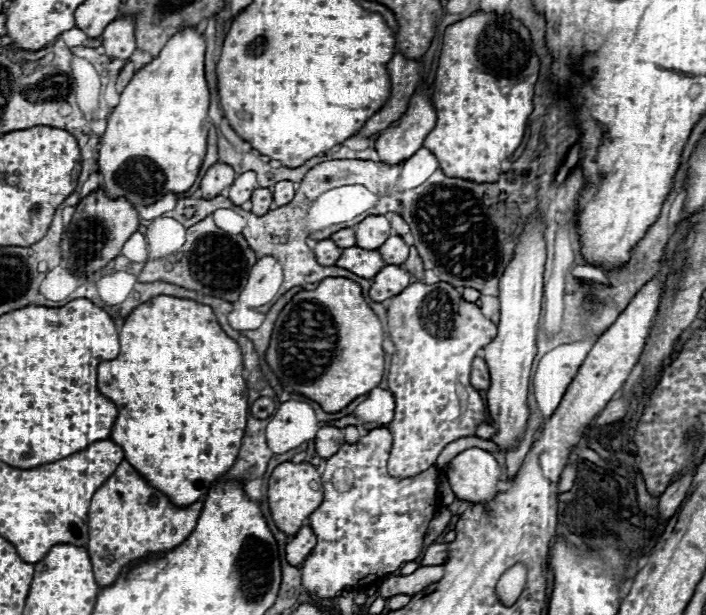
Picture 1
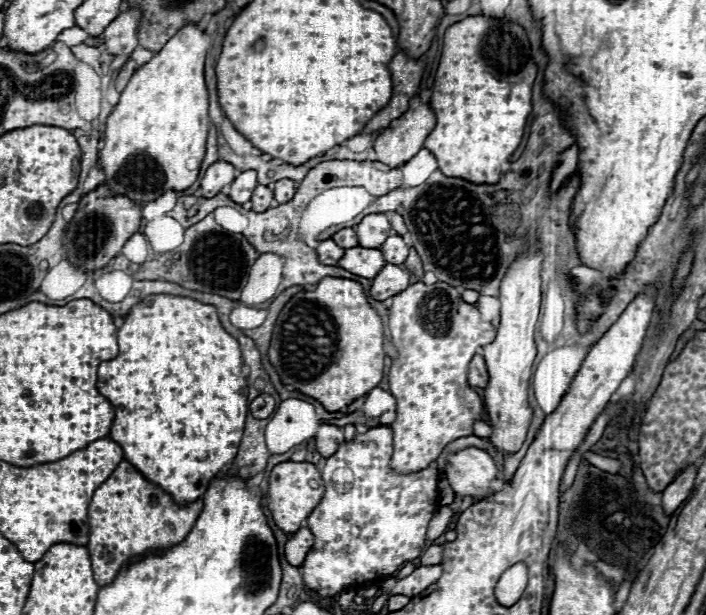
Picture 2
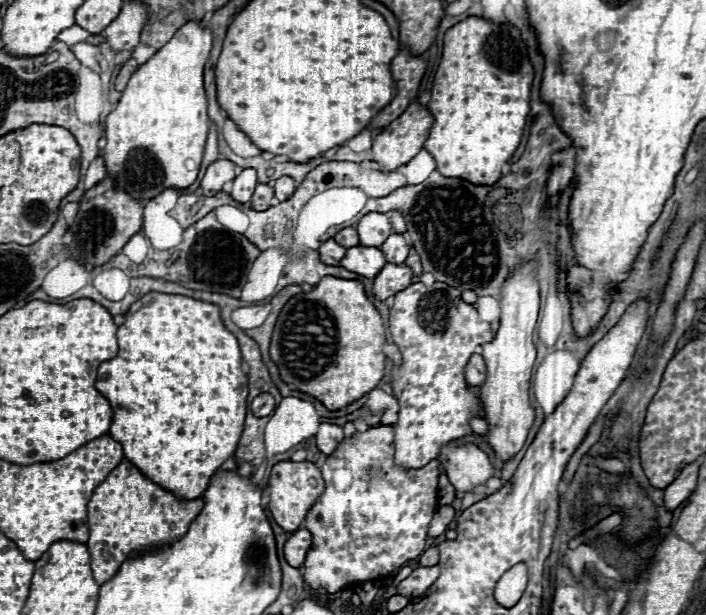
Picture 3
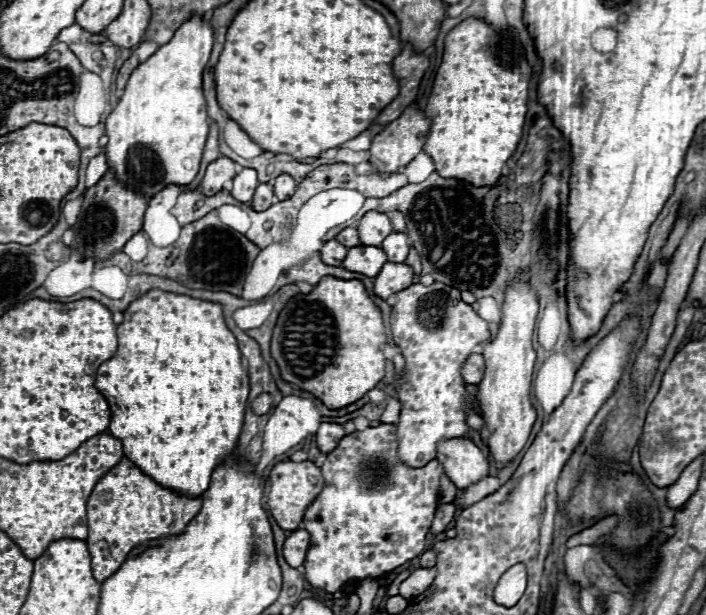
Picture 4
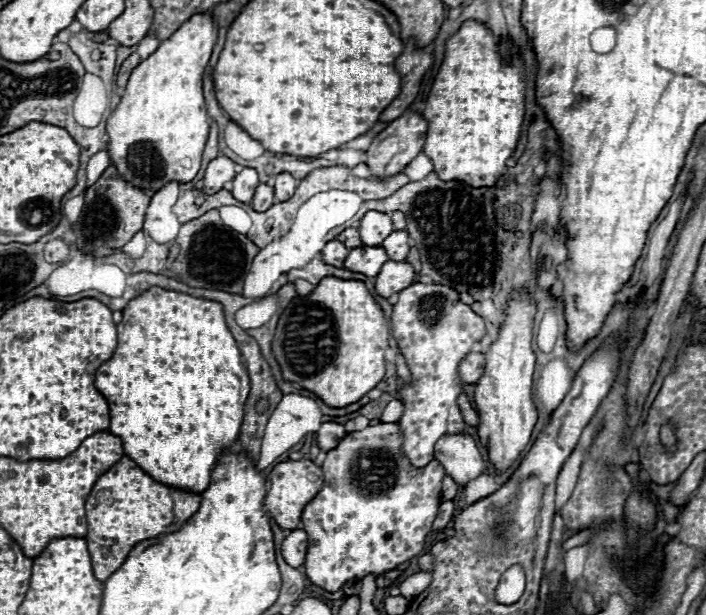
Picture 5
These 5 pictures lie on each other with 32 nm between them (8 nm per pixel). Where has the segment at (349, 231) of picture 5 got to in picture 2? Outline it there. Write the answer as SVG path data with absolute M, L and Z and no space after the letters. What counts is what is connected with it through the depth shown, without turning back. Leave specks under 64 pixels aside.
M344 228L344 230L336 232L336 234L332 236L332 240L334 240L340 248L354 248L354 246L358 244L358 240L356 240L356 232L354 232L352 228Z

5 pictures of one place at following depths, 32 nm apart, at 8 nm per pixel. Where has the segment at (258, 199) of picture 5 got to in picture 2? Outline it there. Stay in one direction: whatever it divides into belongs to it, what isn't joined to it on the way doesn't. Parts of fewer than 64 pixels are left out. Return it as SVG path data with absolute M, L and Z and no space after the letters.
M258 186L252 194L252 210L254 212L266 212L272 206L274 192L268 186Z

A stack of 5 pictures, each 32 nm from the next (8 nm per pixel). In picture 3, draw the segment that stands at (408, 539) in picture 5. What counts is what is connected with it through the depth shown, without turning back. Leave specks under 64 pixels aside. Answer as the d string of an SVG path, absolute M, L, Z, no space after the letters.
M376 426L366 432L356 432L352 438L346 438L338 448L326 458L322 466L322 476L326 490L306 514L304 526L312 532L312 548L308 550L304 562L304 580L310 588L324 594L336 594L348 584L366 582L382 578L398 570L408 560L418 558L424 552L424 540L432 514L438 508L438 460L420 468L420 470L400 470L394 466L394 428Z

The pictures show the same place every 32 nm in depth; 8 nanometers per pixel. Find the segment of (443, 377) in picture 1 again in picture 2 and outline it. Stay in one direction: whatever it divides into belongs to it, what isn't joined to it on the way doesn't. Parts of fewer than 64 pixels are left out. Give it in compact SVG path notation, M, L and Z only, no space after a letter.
M416 282L396 294L392 298L392 306L388 308L388 328L392 342L398 350L396 364L390 366L388 374L390 392L398 404L396 420L388 424L394 432L394 452L390 468L396 474L414 474L428 468L440 456L448 442L462 436L472 436L474 422L486 418L482 398L468 384L468 366L476 350L496 338L496 330L490 322L482 320L474 304L466 304L460 292L444 282L436 282L432 286Z

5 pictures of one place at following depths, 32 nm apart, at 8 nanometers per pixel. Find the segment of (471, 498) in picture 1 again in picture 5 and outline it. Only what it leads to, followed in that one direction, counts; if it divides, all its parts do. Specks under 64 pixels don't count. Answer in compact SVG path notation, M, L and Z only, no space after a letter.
M468 434L440 438L436 442L436 460L444 466L446 474L462 488L470 480L482 476L486 470L484 456Z

